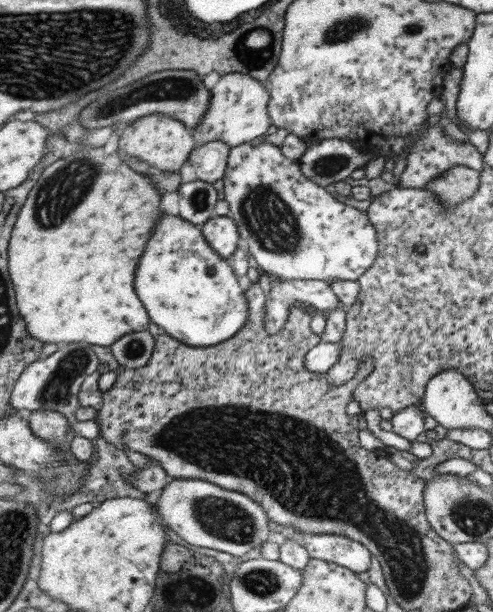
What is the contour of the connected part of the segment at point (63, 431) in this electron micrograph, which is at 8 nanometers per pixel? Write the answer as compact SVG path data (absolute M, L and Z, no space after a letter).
M33 411L29 415L28 425L33 436L53 445L63 443L68 430L71 429L67 419L55 411Z

